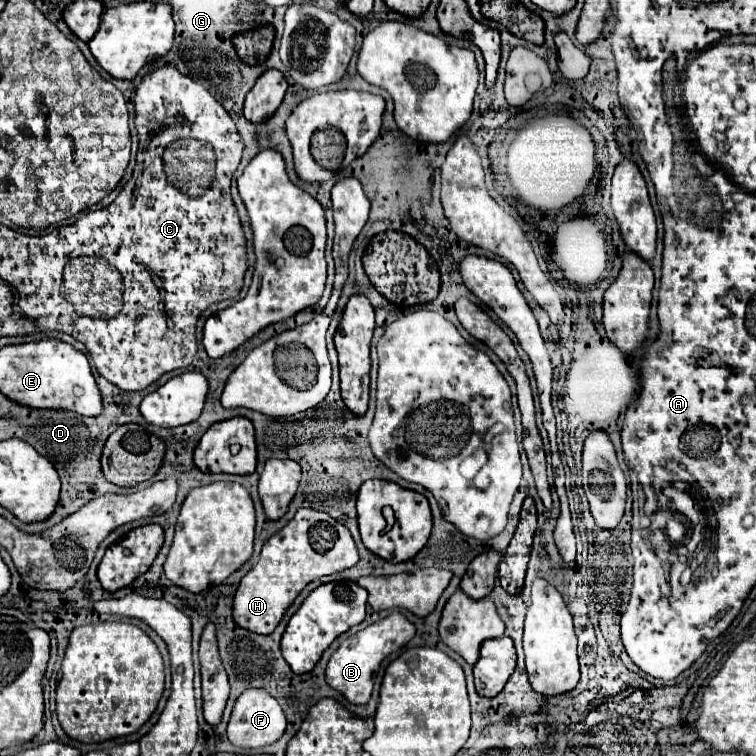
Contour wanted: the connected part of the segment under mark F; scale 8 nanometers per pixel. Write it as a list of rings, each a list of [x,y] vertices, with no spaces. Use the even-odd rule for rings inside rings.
[[[247,689],[239,695],[229,725],[227,725],[227,737],[233,745],[241,747],[241,749],[257,749],[257,747],[265,747],[275,743],[283,733],[285,733],[285,715],[281,705],[269,697],[269,693],[265,693],[265,689]]]

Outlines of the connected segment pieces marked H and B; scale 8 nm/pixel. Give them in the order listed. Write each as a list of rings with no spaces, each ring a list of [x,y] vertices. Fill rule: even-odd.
[[[299,509],[297,515],[263,545],[259,563],[241,579],[233,601],[233,621],[241,629],[259,635],[269,635],[275,631],[287,607],[297,599],[305,585],[323,575],[333,575],[351,569],[357,561],[359,555],[355,541],[343,523],[315,509]],[[317,545],[325,545],[325,549],[317,551]]]
[[[391,613],[389,617],[365,627],[357,635],[345,639],[341,647],[333,653],[329,665],[327,665],[327,685],[337,689],[339,693],[345,695],[345,699],[353,705],[363,705],[369,701],[371,691],[373,691],[373,671],[381,667],[381,661],[407,645],[415,635],[415,625],[409,623],[401,613]]]

